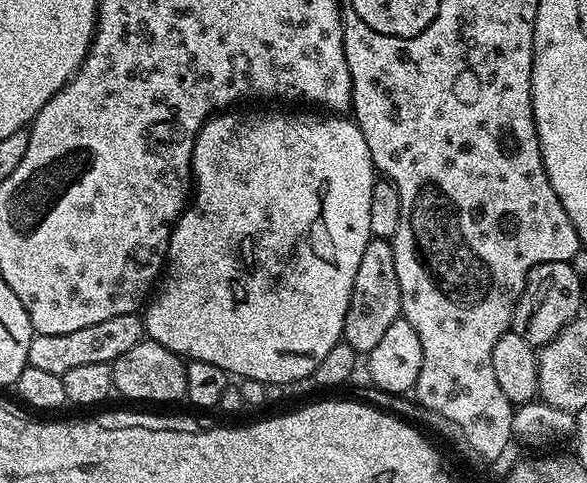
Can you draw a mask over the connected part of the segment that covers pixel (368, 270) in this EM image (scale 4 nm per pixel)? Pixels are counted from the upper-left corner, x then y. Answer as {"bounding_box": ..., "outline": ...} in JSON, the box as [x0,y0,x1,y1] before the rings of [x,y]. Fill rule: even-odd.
{"bounding_box":[342,237,401,355],"outline":[[[373,237],[366,243],[366,251],[362,251],[362,263],[358,263],[358,275],[354,275],[354,287],[350,295],[350,307],[346,311],[342,340],[357,355],[366,355],[374,351],[374,347],[378,347],[390,323],[401,320],[401,317],[398,271],[394,271],[391,240]]]}

